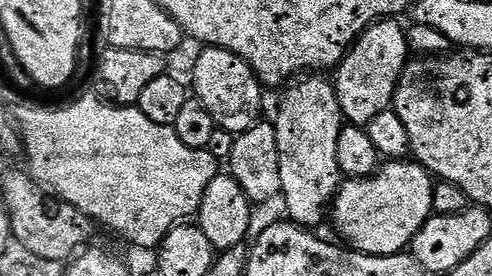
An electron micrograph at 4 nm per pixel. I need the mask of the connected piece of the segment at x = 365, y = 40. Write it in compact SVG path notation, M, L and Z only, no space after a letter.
M395 18L385 20L376 20L370 24L367 29L351 45L347 52L347 57L339 63L339 67L333 76L335 93L339 99L339 105L343 111L344 121L351 126L366 126L377 118L386 108L392 107L395 103L395 91L397 82L401 78L403 68L407 65L409 59L409 49L407 46L407 28L399 25L400 21Z

